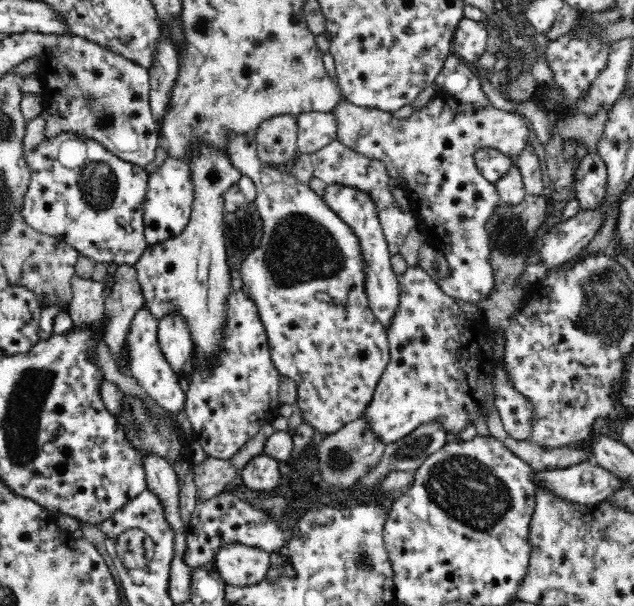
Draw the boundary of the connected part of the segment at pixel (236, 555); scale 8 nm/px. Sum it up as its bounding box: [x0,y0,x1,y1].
[214,544,271,586]

